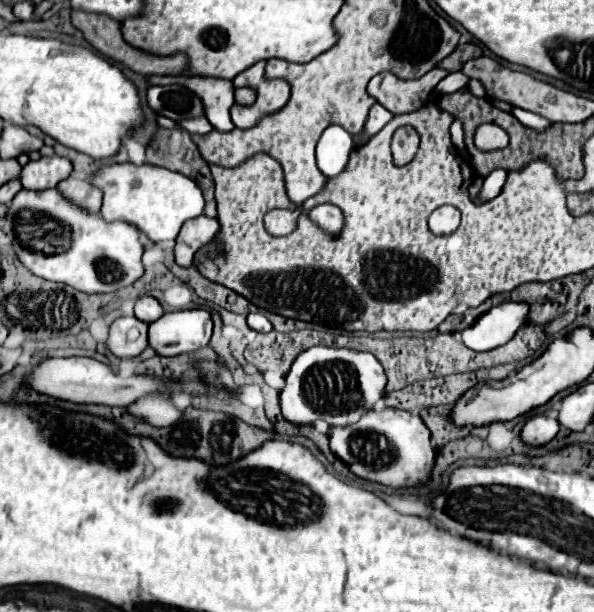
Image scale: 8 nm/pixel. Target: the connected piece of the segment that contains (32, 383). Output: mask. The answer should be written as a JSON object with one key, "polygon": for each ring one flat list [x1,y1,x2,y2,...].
{"polygon":[[50,358,40,364,36,364,24,378,30,390,36,390,40,394,46,394,56,400,74,402,74,404,104,404,104,406,126,406,134,402,136,398,158,392,158,390,172,390,170,386,162,384,160,380,146,378,146,376,132,376,132,378,120,378,116,376,110,366,94,360,94,358]]}

